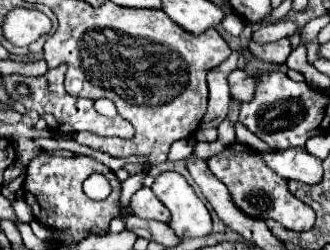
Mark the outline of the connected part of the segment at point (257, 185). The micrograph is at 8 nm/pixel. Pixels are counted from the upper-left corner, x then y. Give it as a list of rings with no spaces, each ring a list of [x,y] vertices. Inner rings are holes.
[[[252,150],[250,156],[246,154],[242,158],[224,158],[224,154],[218,154],[208,160],[208,168],[220,182],[226,184],[232,204],[246,216],[258,220],[276,220],[278,224],[294,232],[304,232],[314,226],[314,210],[290,194],[288,182],[274,170],[268,170],[260,152]]]

